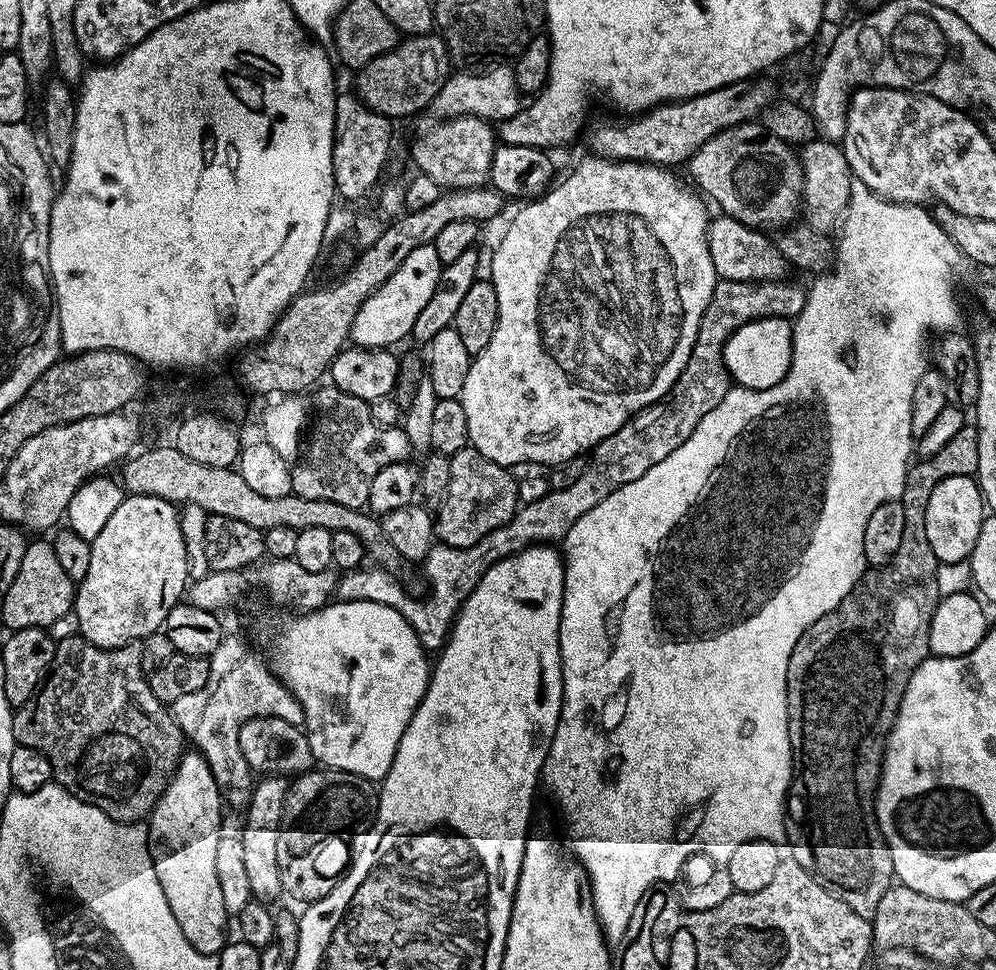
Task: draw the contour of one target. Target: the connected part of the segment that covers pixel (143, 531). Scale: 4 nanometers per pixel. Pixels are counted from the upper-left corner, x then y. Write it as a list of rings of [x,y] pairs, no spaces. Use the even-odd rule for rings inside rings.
[[[125,495],[124,501],[110,514],[106,526],[102,526],[98,538],[90,543],[90,566],[86,578],[74,588],[74,617],[79,635],[87,643],[99,648],[121,648],[133,642],[145,640],[150,634],[163,629],[170,610],[185,599],[190,581],[187,576],[186,542],[177,505],[169,500],[153,496]]]

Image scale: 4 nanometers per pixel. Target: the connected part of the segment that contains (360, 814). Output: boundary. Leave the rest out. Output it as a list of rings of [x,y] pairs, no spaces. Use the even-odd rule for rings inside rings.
[[[320,766],[295,777],[288,785],[288,797],[284,803],[284,813],[278,830],[278,866],[282,874],[284,892],[296,900],[304,900],[303,902],[321,900],[323,896],[330,894],[330,890],[334,890],[337,880],[344,875],[350,863],[350,844],[348,848],[347,842],[332,832],[340,832],[359,820],[367,821],[375,817],[377,803],[377,785],[358,774]]]

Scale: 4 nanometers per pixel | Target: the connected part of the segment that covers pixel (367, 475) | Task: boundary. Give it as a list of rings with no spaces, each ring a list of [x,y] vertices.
[[[333,386],[319,388],[315,389],[316,417],[311,417],[302,455],[291,465],[292,495],[322,498],[322,502],[338,502],[342,506],[363,509],[368,503],[374,474],[391,464],[405,463],[414,449],[403,427],[376,425],[369,403],[362,398]]]

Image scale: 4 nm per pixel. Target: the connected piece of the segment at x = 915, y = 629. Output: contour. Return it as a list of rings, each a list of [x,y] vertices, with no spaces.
[[[965,426],[962,430],[958,430],[958,434],[954,434],[954,438],[950,438],[950,442],[946,442],[946,446],[942,446],[942,450],[938,450],[938,454],[917,459],[909,467],[908,477],[899,498],[900,505],[904,507],[906,514],[906,530],[902,530],[902,542],[898,545],[898,551],[894,553],[894,558],[880,568],[869,567],[861,580],[850,590],[850,594],[846,594],[846,598],[842,598],[842,602],[838,602],[838,606],[834,610],[830,610],[830,614],[818,618],[818,622],[814,622],[814,626],[810,626],[804,631],[802,638],[798,638],[798,642],[790,654],[790,662],[786,670],[788,729],[790,730],[790,746],[792,747],[792,783],[788,785],[784,814],[786,844],[792,847],[791,859],[796,860],[798,866],[802,866],[802,870],[806,870],[814,878],[814,882],[818,882],[818,886],[822,886],[822,890],[830,890],[830,894],[834,894],[834,898],[842,898],[842,902],[846,902],[846,906],[850,906],[850,910],[854,910],[854,914],[862,914],[862,918],[867,920],[871,920],[875,916],[878,902],[882,902],[882,894],[886,894],[886,890],[894,883],[890,850],[886,846],[880,828],[876,825],[876,785],[880,783],[880,768],[884,765],[884,745],[888,743],[888,735],[892,733],[900,703],[906,694],[906,686],[910,682],[910,674],[914,674],[914,670],[918,670],[921,662],[927,660],[930,655],[928,651],[930,622],[934,618],[934,610],[941,598],[938,590],[938,570],[941,563],[936,559],[934,550],[930,550],[930,546],[926,542],[926,506],[930,506],[930,494],[934,490],[934,486],[938,486],[938,482],[946,482],[946,478],[958,478],[959,476],[975,477],[977,470],[978,434],[975,427],[972,426]]]

